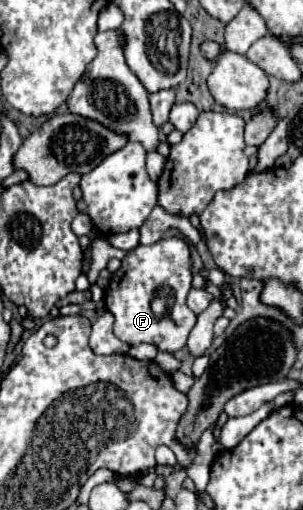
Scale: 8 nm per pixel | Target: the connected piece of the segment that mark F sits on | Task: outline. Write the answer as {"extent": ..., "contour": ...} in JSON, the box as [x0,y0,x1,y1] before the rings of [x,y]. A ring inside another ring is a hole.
{"extent":[105,238,197,352],"contour":[[[163,238],[151,246],[137,246],[121,260],[121,268],[111,276],[105,290],[105,308],[113,314],[115,336],[129,344],[139,346],[143,342],[155,344],[161,352],[179,352],[189,332],[193,330],[197,316],[185,304],[191,290],[191,246],[183,238]],[[161,272],[161,274],[155,274]],[[113,290],[113,302],[111,302]]]}

